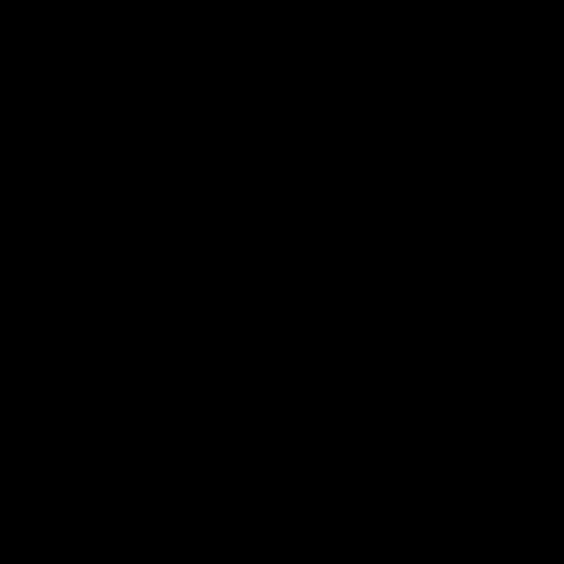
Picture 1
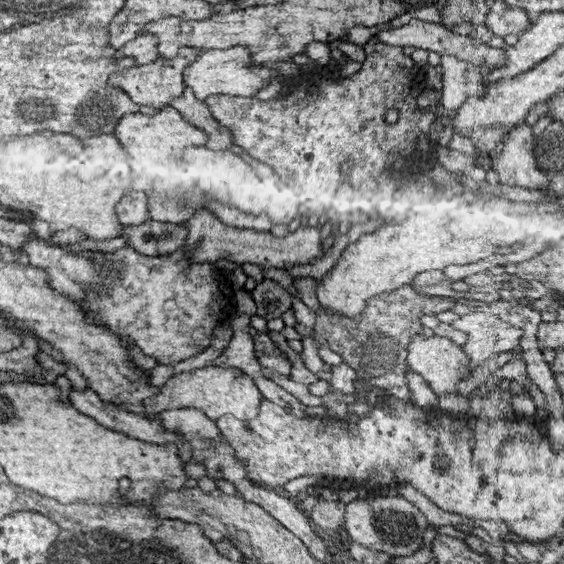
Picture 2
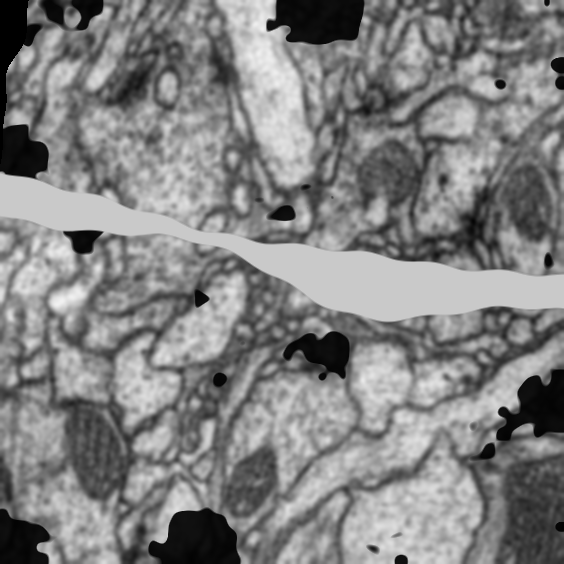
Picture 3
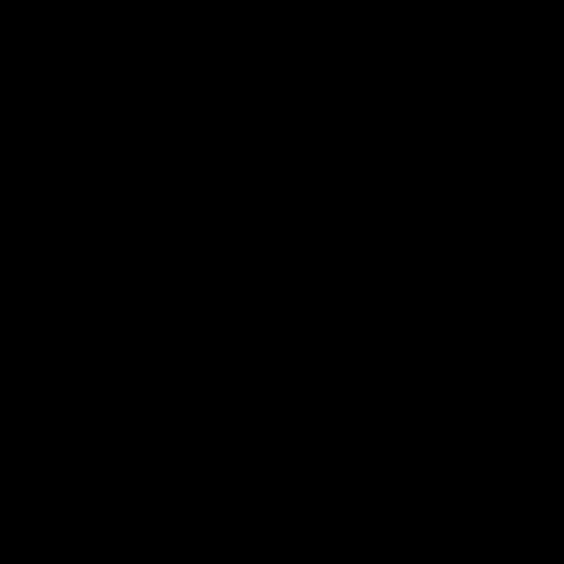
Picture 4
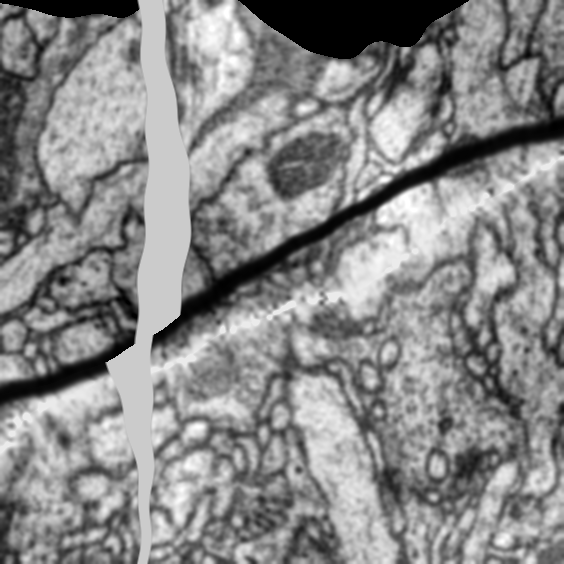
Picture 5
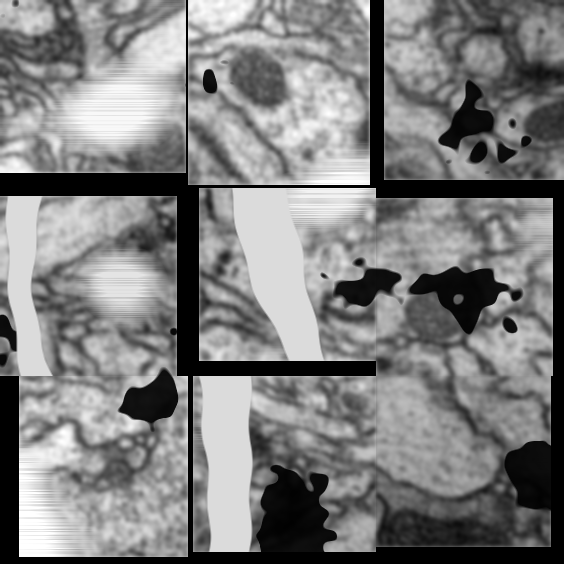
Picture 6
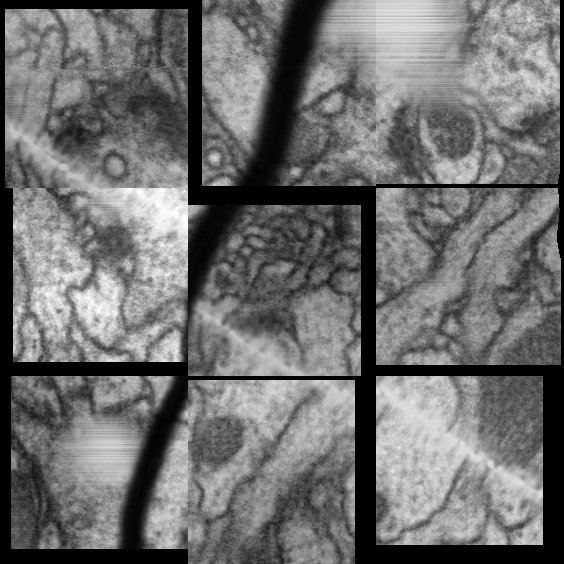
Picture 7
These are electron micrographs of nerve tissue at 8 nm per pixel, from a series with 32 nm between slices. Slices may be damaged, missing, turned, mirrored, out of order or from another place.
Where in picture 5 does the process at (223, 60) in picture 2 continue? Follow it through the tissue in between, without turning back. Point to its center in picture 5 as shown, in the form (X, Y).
(492, 271)

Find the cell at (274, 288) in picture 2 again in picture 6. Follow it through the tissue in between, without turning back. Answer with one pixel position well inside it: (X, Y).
(29, 121)

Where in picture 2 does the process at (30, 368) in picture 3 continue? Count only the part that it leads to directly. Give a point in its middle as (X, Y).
(143, 51)

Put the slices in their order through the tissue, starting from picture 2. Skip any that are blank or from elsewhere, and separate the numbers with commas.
2, 7, 6, 5, 3

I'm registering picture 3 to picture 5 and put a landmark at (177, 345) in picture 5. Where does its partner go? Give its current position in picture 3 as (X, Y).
(398, 213)

